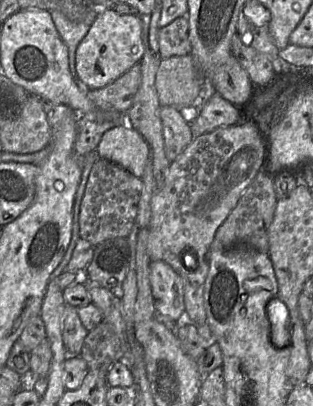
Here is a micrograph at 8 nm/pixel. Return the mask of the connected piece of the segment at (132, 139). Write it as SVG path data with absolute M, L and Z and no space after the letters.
M128 123L106 131L96 151L99 158L118 164L138 178L142 178L145 166L151 158L148 143Z

